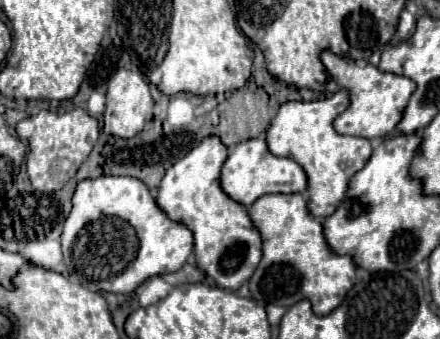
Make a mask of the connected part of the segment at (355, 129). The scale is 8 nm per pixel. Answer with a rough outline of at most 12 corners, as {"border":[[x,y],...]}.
{"border":[[321,52],[349,92],[333,128],[367,140],[389,136],[415,82]]}

